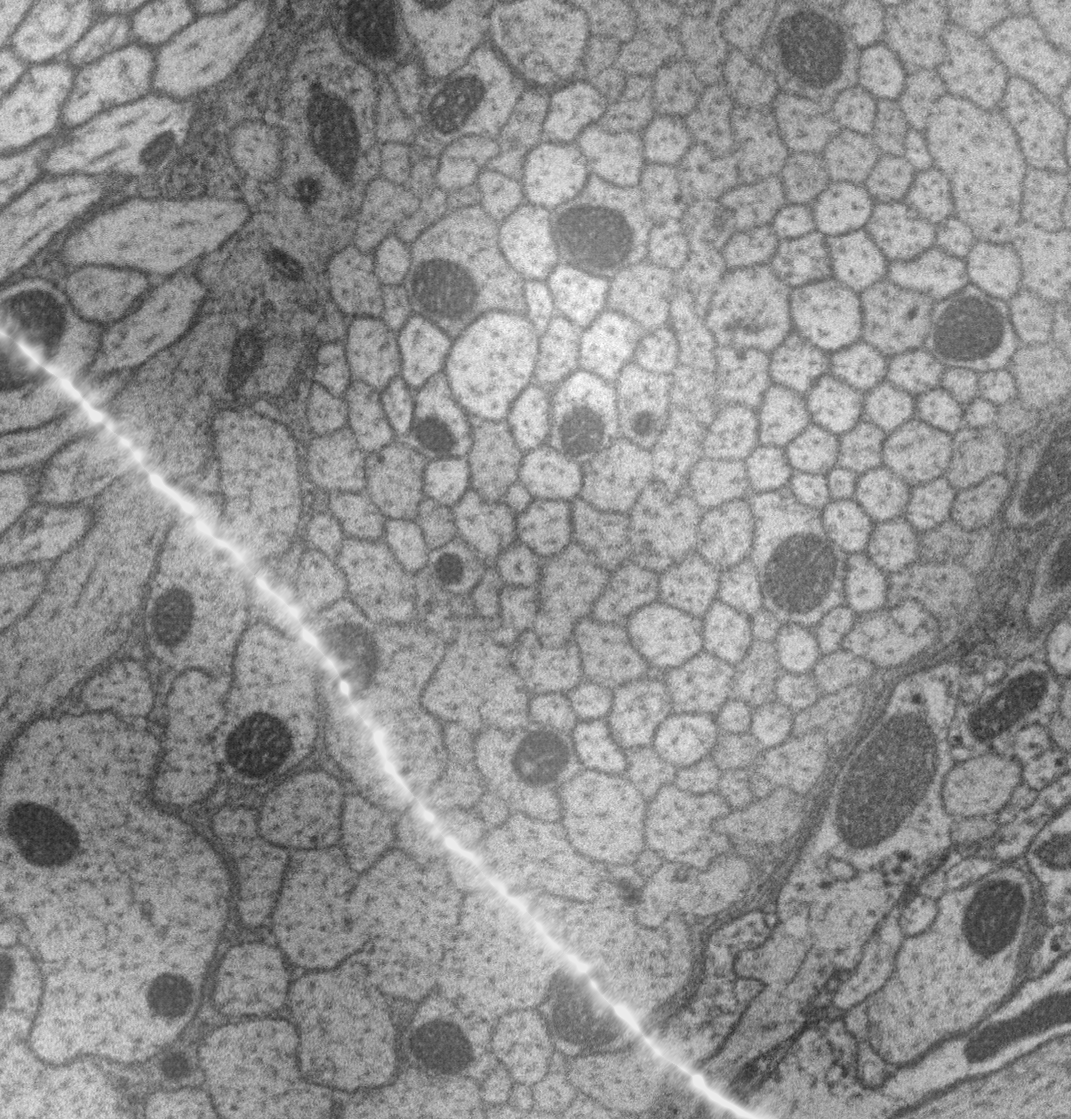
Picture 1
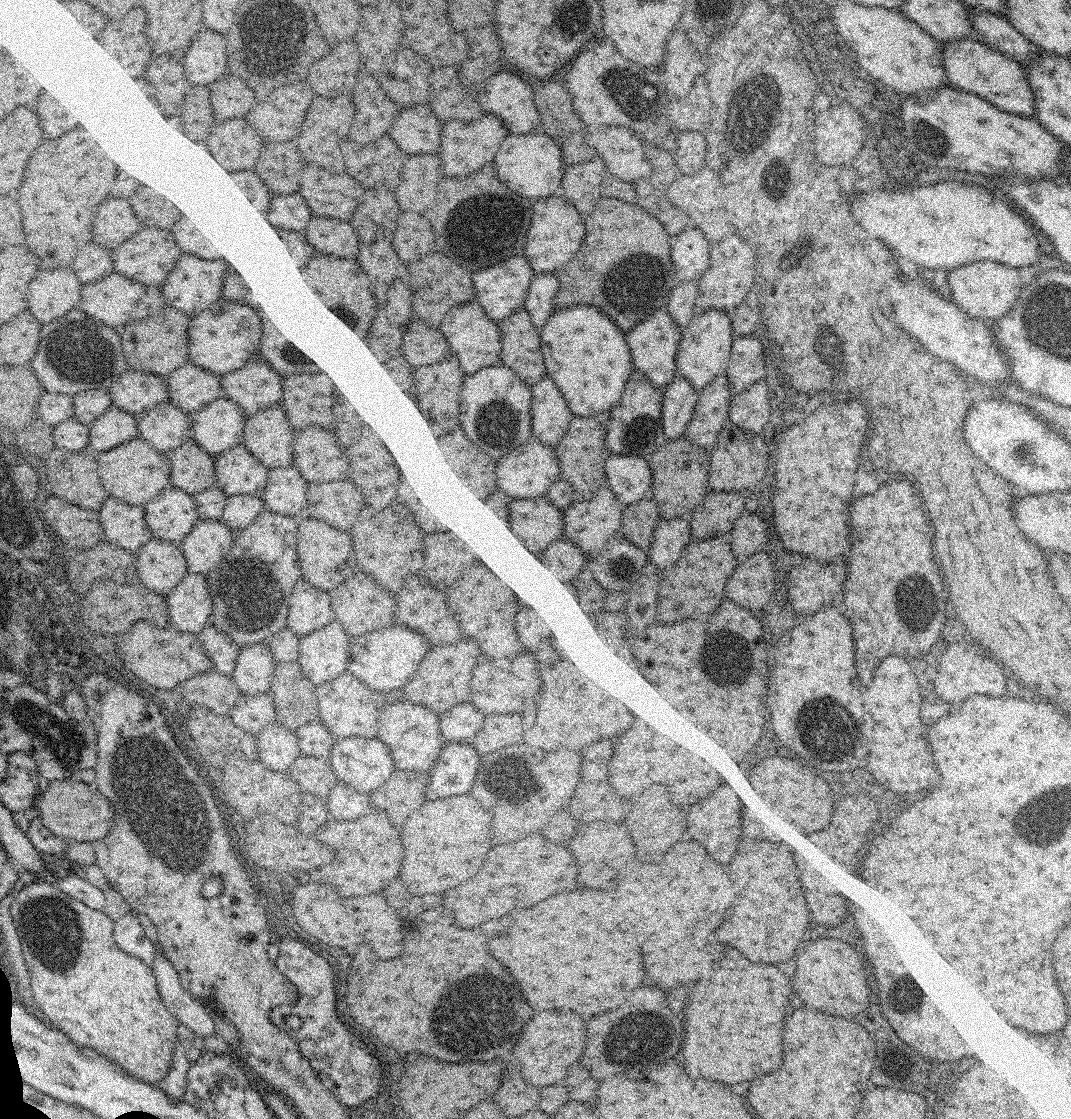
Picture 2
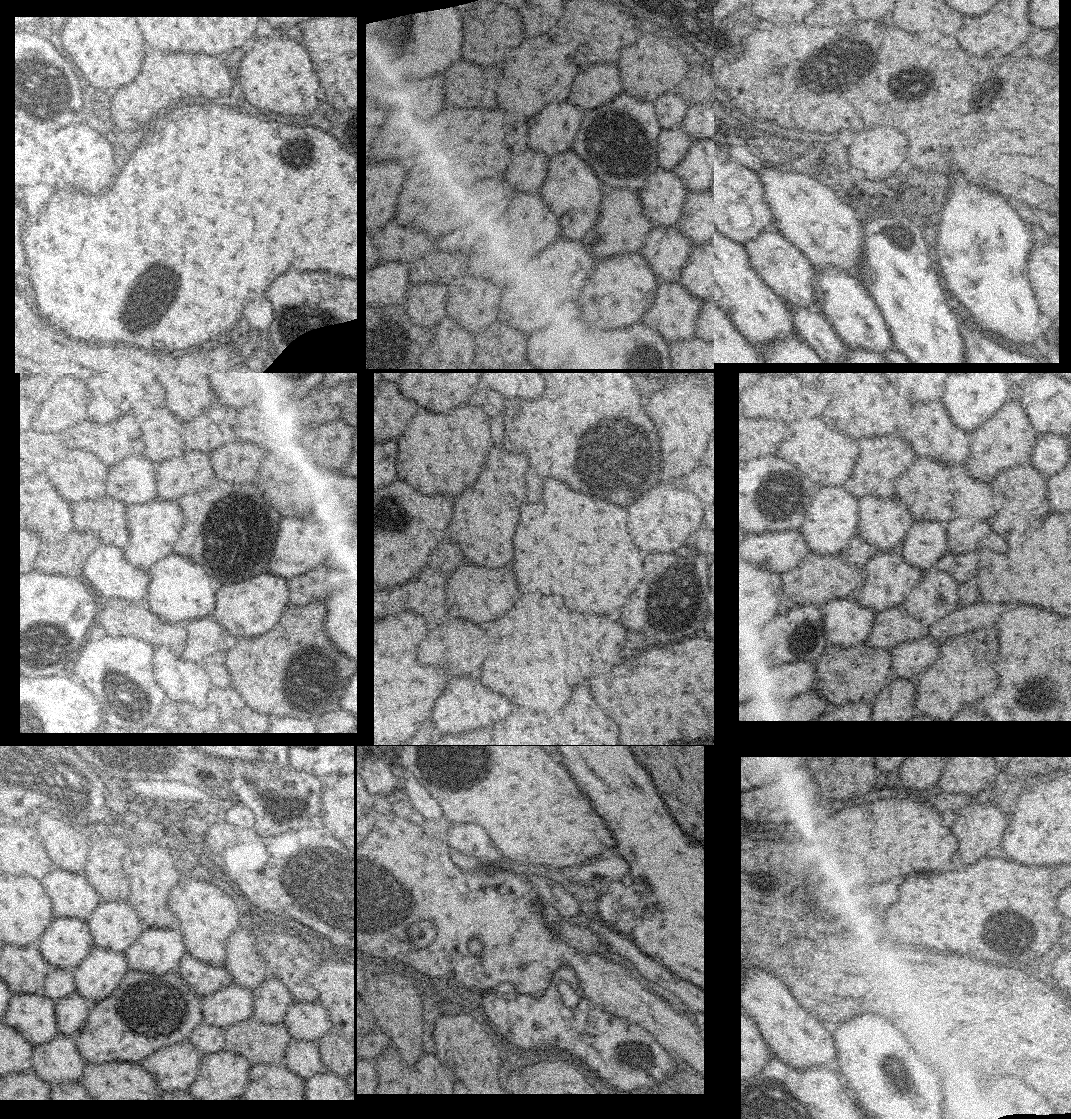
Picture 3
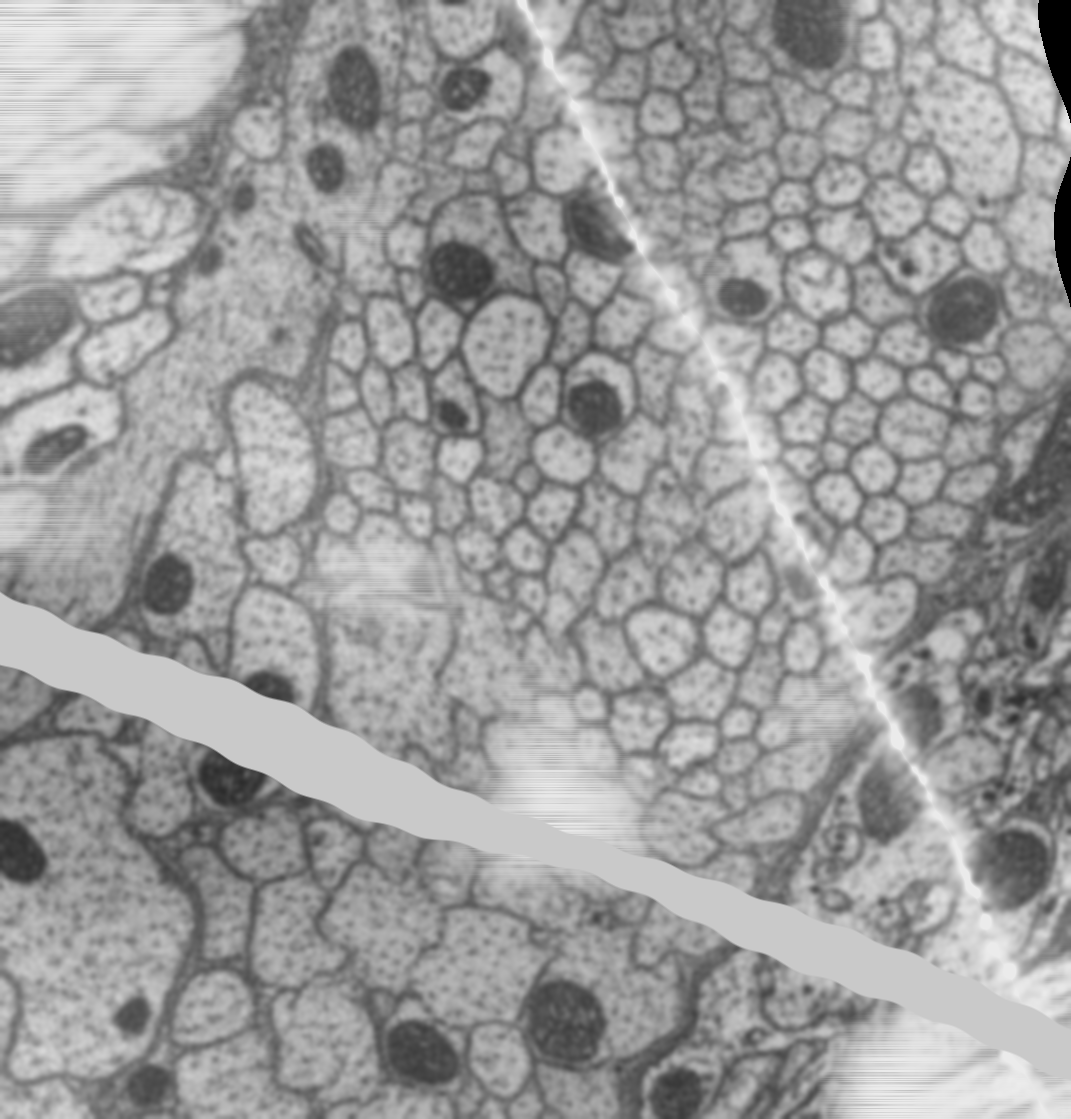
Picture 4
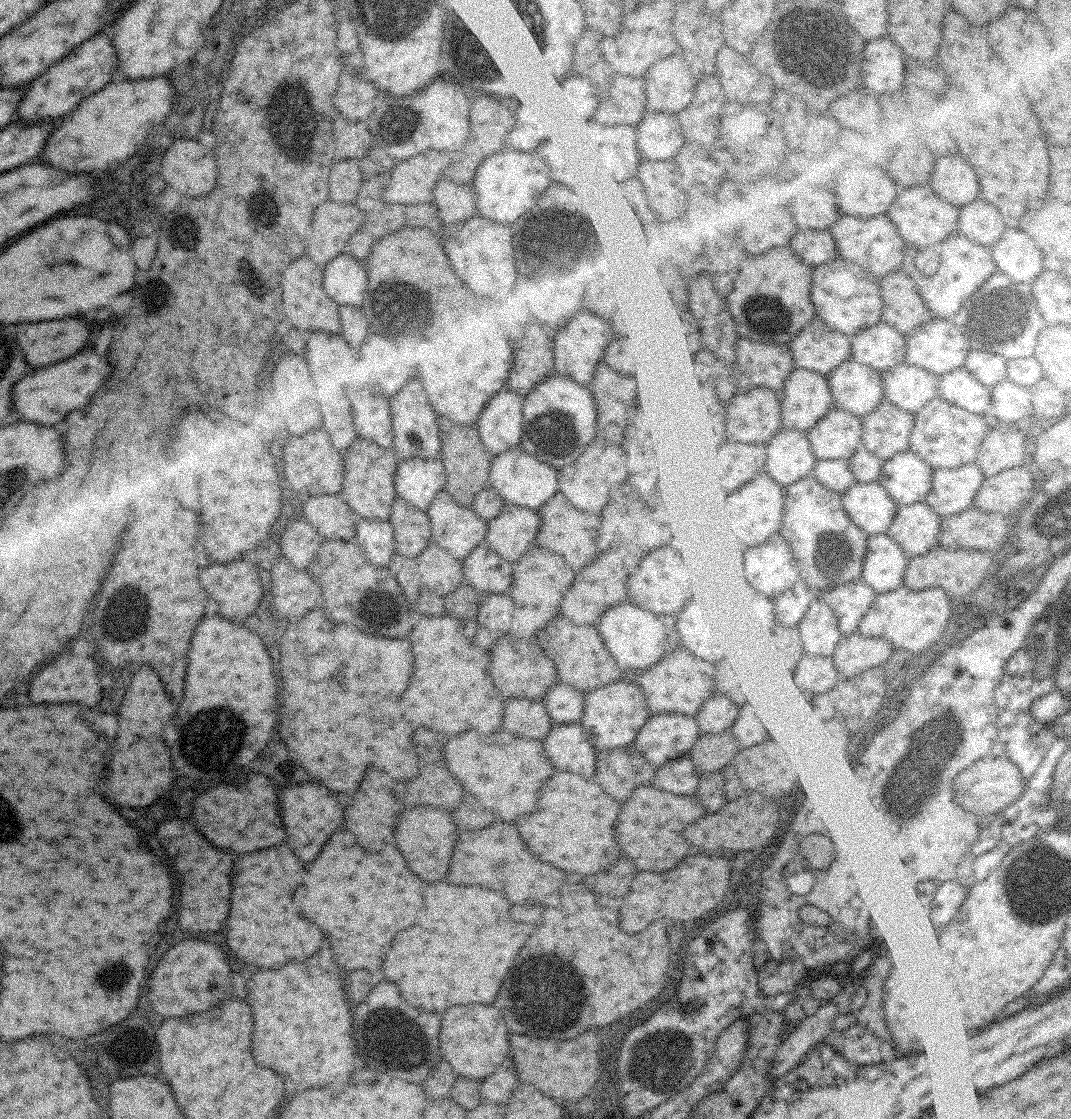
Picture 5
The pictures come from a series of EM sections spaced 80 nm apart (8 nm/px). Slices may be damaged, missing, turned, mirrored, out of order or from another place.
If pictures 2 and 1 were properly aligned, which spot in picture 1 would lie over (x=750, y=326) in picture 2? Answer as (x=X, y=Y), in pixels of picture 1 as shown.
(x=324, y=329)

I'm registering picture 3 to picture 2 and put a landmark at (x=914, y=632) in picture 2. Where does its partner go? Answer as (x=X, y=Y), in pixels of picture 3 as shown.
(x=1036, y=923)

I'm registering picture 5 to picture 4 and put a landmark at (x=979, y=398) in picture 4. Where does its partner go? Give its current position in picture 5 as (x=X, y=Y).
(x=1020, y=403)

